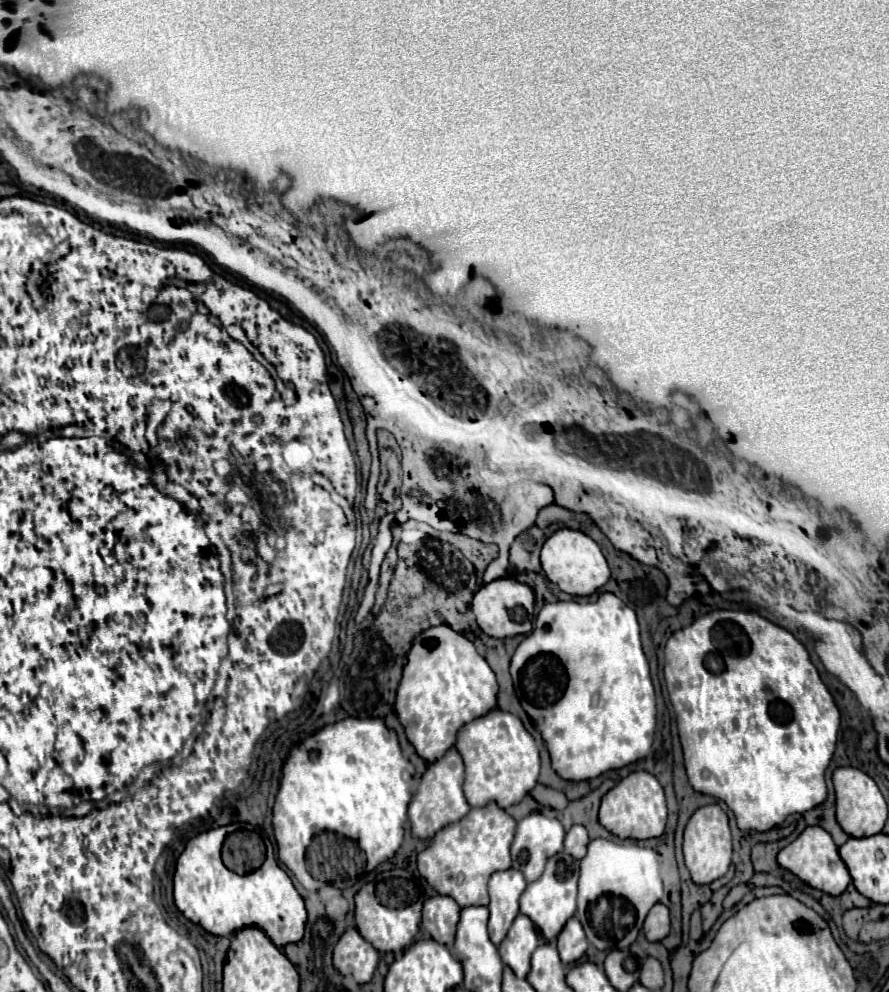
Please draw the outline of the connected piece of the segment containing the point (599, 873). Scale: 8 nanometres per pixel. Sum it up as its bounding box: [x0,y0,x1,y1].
[576,838,664,950]

